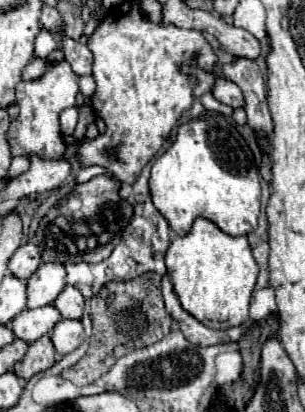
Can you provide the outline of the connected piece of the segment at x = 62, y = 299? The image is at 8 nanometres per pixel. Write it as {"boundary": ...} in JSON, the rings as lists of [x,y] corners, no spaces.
{"boundary":[[[67,285],[59,297],[55,299],[53,303],[59,313],[65,317],[65,319],[81,319],[81,313],[83,313],[83,307],[85,307],[85,299],[81,295],[81,291],[73,285]]]}

